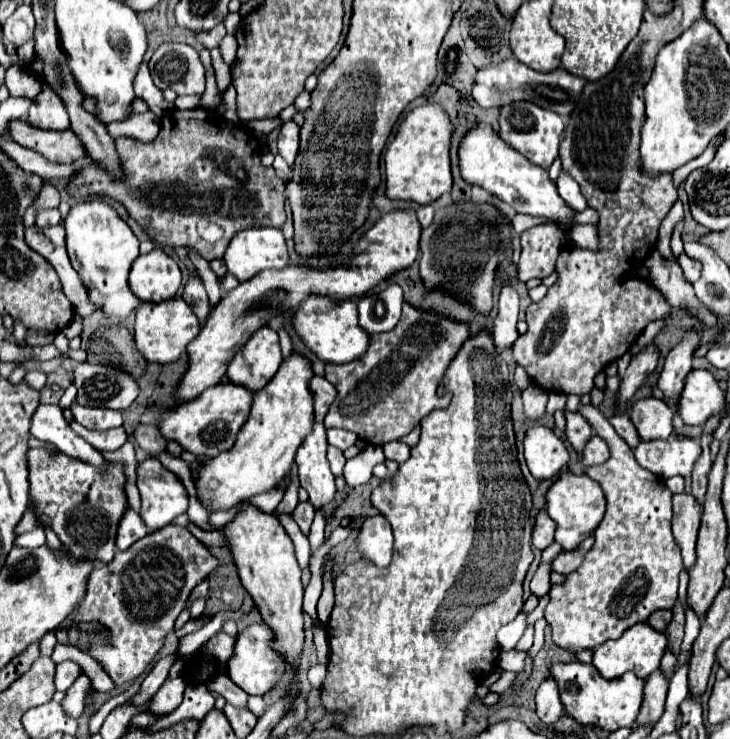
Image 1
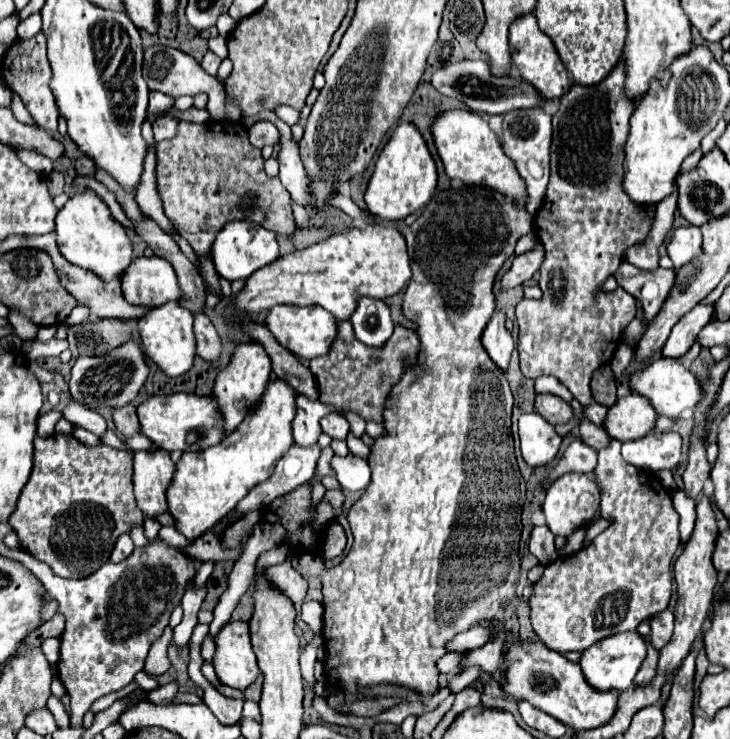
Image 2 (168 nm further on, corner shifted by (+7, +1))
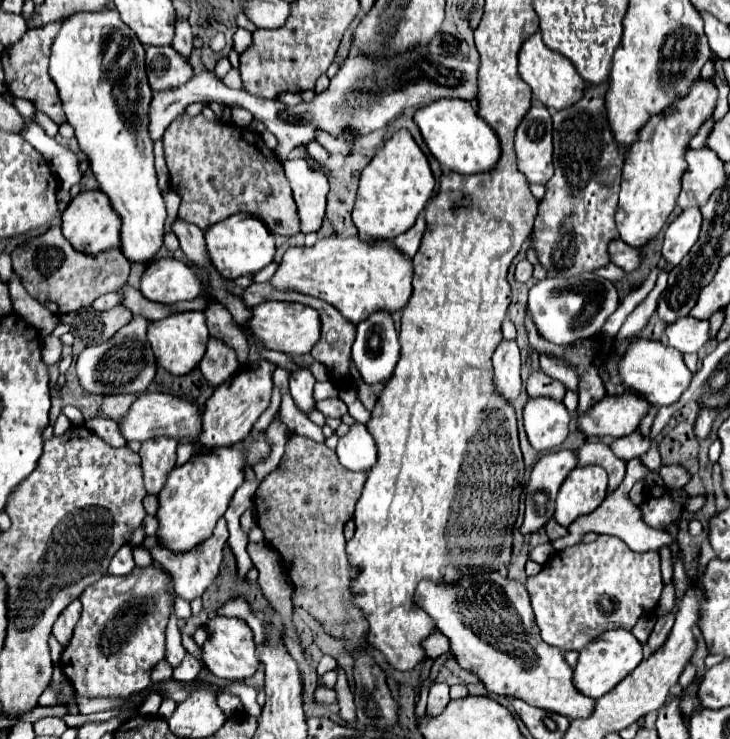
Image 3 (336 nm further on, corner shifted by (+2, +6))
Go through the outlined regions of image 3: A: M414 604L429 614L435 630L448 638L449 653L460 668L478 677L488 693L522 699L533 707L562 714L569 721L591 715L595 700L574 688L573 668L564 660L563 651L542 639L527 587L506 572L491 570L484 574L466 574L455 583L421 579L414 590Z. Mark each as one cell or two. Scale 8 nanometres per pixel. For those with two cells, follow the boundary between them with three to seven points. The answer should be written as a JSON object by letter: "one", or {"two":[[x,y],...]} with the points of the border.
{"A":"one"}

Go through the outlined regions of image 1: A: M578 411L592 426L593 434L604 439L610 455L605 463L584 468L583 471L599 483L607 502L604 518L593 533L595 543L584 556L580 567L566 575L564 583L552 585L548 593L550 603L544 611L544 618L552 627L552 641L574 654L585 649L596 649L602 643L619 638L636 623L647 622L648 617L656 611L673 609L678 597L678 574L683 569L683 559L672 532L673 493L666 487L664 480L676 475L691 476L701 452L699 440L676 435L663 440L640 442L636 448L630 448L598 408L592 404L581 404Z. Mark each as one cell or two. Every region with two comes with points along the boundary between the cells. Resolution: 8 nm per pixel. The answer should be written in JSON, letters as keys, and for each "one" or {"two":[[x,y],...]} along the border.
{"A":{"two":[[633,448],[632,452],[635,460],[645,469],[664,479]]}}

